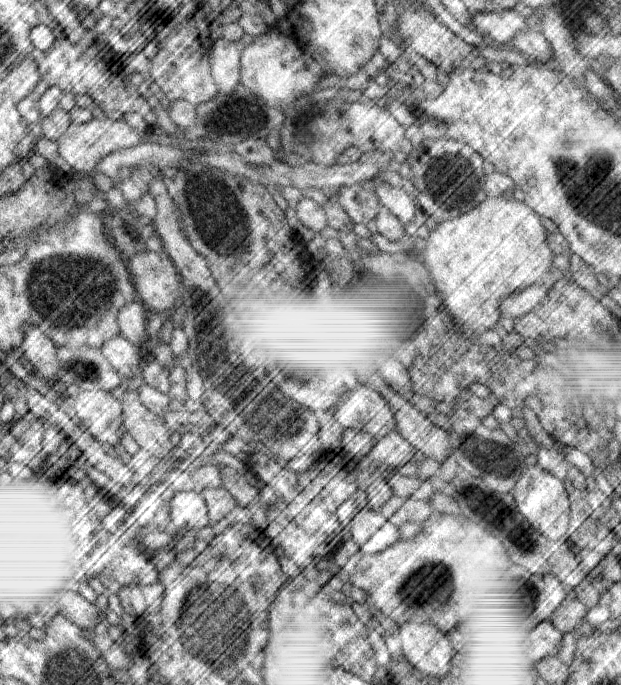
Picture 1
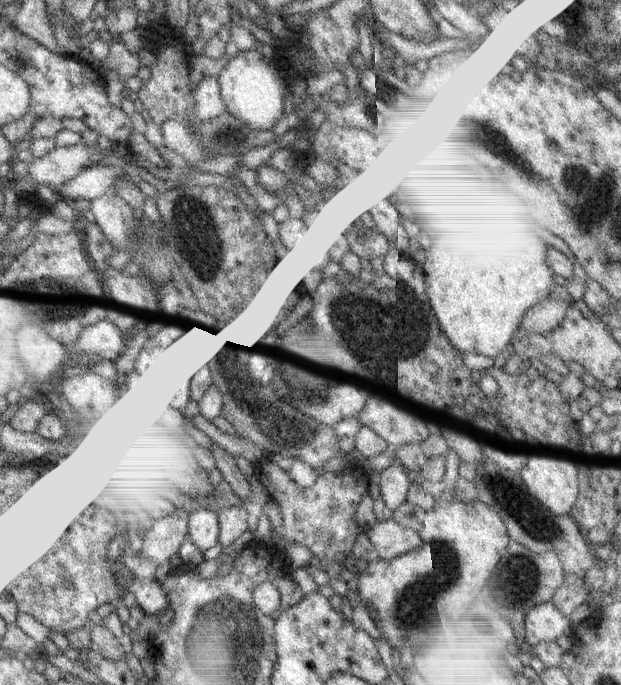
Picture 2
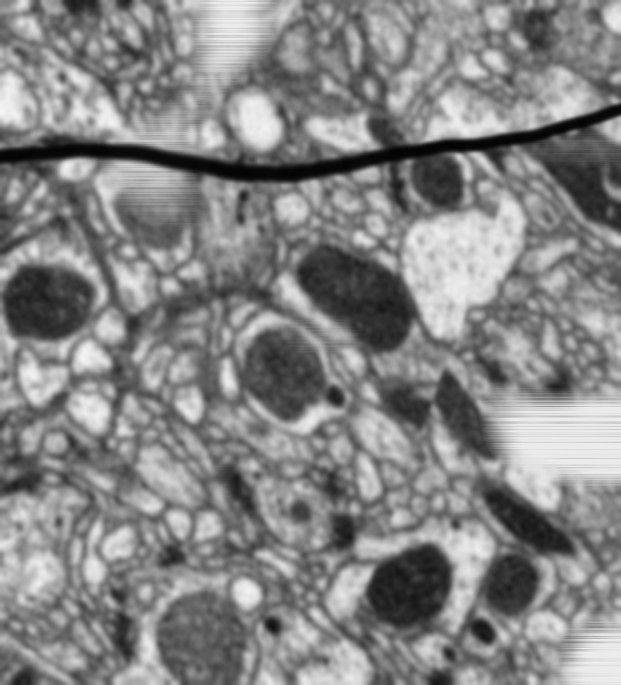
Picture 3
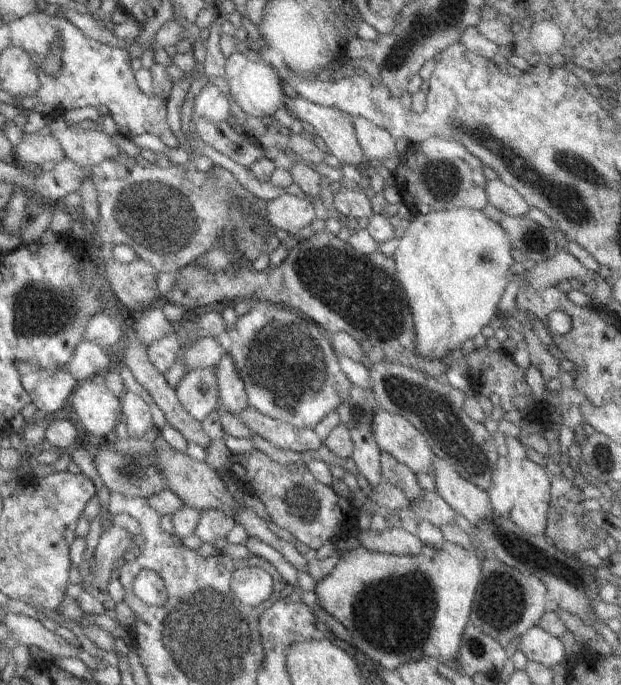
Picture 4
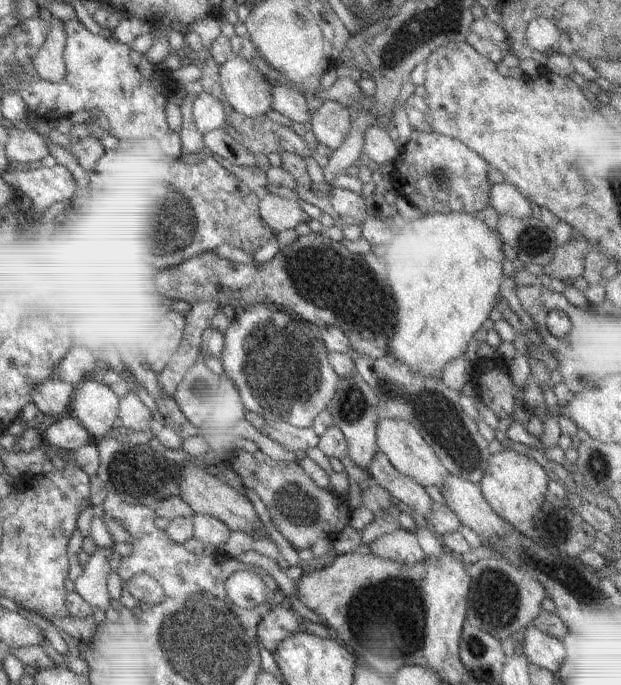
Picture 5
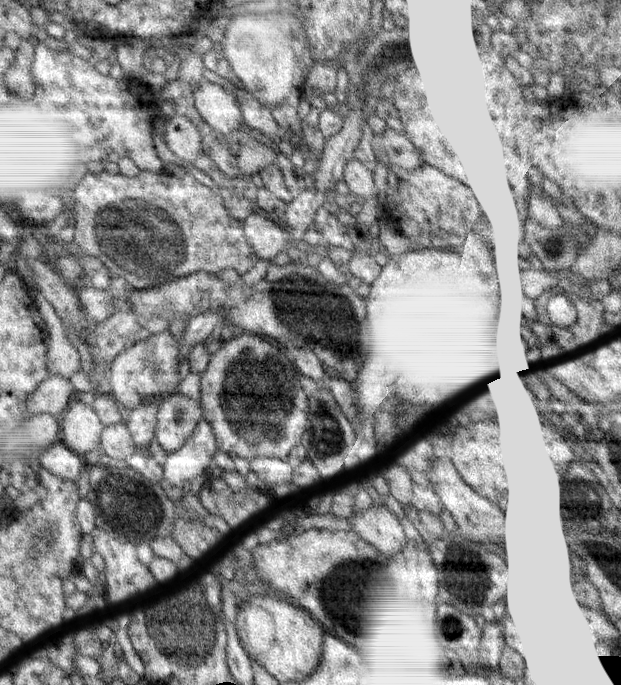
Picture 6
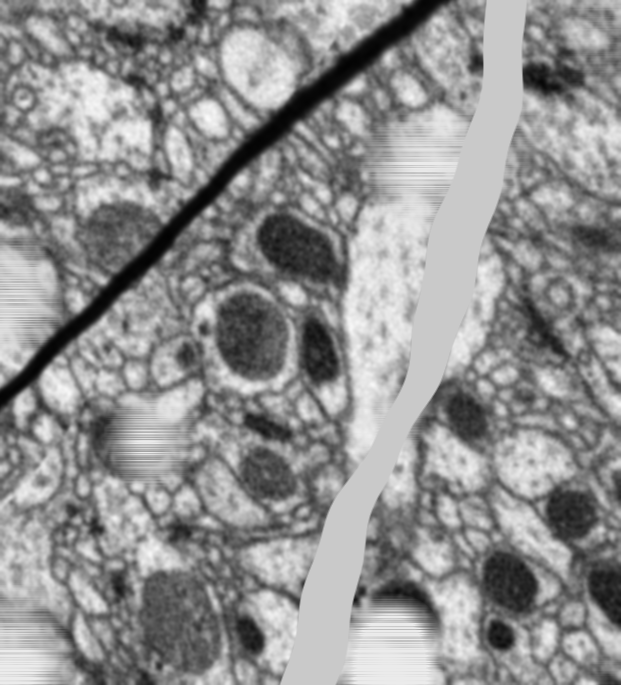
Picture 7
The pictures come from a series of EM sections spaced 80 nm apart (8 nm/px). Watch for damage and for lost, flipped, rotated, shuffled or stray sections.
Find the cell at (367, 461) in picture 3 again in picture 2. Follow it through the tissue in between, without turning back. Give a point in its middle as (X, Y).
(393, 483)

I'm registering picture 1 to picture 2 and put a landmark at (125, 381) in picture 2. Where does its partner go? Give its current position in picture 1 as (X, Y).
(132, 395)

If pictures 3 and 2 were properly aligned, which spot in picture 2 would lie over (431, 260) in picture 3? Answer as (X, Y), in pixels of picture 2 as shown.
(448, 273)

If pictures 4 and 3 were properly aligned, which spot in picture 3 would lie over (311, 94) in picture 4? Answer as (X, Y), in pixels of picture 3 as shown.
(306, 131)

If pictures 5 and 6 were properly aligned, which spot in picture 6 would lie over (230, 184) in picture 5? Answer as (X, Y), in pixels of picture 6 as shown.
(222, 205)

